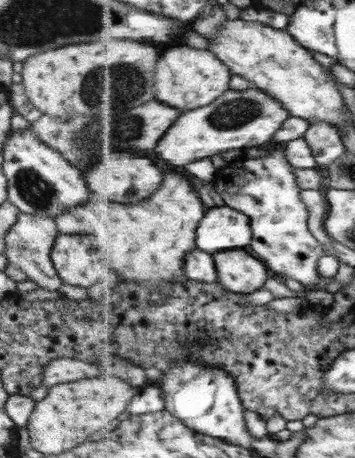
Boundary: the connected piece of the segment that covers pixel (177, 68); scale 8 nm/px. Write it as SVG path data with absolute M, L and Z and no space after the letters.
M176 46L164 50L166 52L161 54L162 60L157 62L156 98L158 100L166 102L172 108L195 110L208 106L231 89L234 74L217 53L190 46Z

